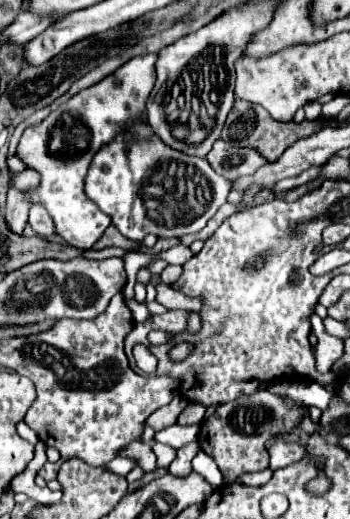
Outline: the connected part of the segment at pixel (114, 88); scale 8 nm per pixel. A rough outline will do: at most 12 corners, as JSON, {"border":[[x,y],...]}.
{"border":[[156,54],[128,60],[28,126],[58,236],[88,250],[112,224],[84,192],[94,154],[142,120]]}

